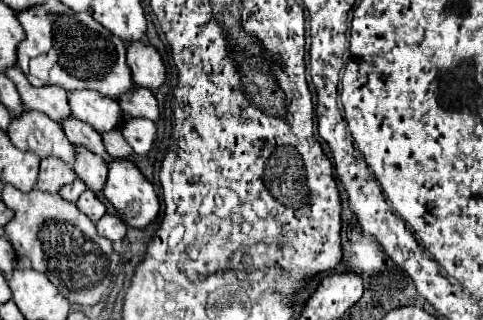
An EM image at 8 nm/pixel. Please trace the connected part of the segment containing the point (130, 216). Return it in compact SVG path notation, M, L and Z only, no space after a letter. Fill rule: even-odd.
M112 159L112 163L108 163L108 181L104 187L104 195L120 213L120 217L136 229L144 229L146 225L154 223L158 217L158 209L160 209L158 195L152 183L140 173L140 169L130 159Z

